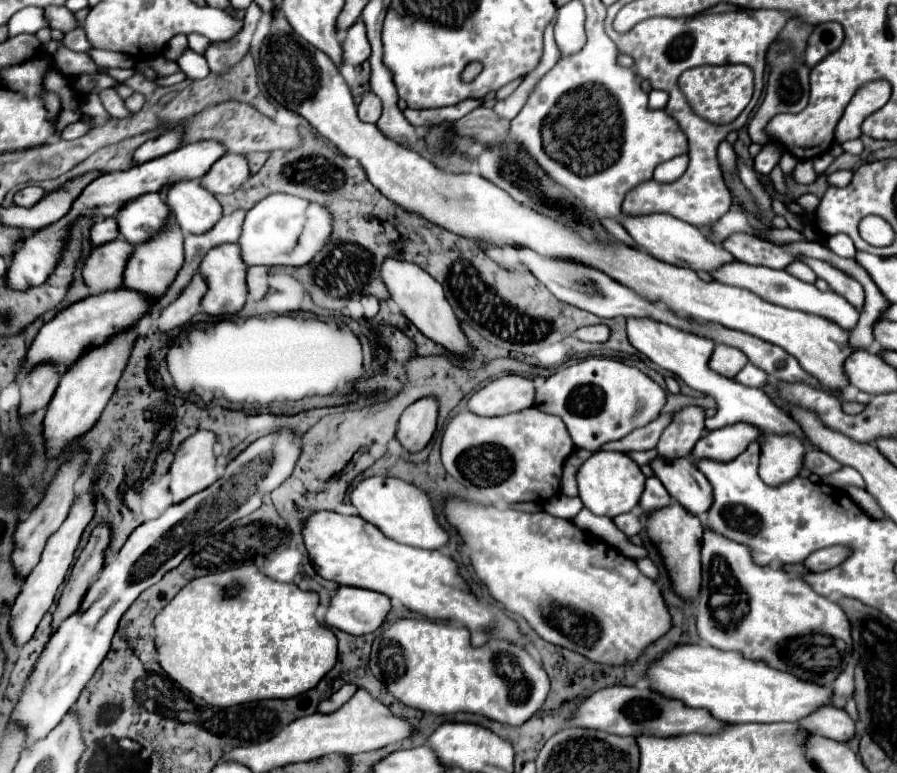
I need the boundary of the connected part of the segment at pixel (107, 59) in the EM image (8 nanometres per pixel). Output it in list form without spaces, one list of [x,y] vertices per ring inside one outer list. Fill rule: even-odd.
[[[92,50],[88,52],[92,60],[102,68],[134,68],[134,60],[128,54],[120,52],[108,52],[108,50]]]

